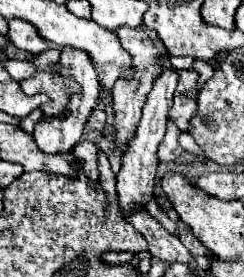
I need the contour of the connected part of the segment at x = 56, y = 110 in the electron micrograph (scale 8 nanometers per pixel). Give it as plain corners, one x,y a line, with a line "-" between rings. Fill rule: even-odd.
37,74
29,80
25,80
25,94
33,96
39,92
45,92
49,96
47,104
41,104
41,112
45,116
61,116
67,102
69,102
69,94
73,90
79,90
79,86
75,84
75,80
71,78
63,78
59,74

